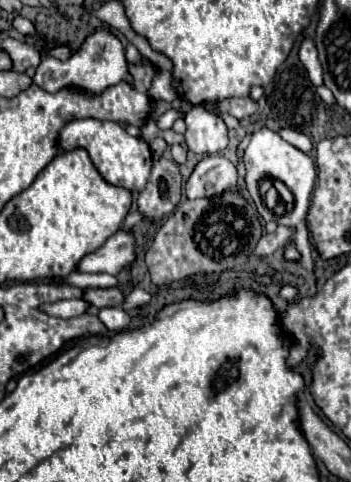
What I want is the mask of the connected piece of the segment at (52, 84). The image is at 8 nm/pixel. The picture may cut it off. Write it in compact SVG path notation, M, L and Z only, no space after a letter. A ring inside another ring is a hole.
M95 28L85 42L81 44L81 48L69 58L69 60L57 60L51 56L43 56L41 64L37 66L37 72L33 76L33 82L41 88L45 88L47 92L57 92L61 88L67 86L77 86L83 88L91 94L99 94L103 92L107 86L113 86L121 80L131 82L131 76L127 72L127 60L125 60L125 50L121 40L111 34L107 28Z

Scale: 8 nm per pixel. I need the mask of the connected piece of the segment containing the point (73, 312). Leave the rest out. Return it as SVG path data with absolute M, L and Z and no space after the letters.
M59 300L53 304L43 304L43 312L47 312L49 316L57 316L57 318L81 316L87 308L89 304L83 300Z

